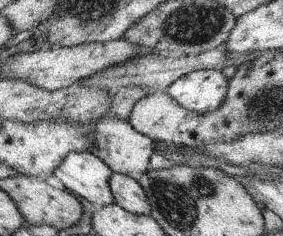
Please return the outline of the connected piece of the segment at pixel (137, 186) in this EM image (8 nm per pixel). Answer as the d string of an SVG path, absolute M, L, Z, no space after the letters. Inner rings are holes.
M113 172L109 180L115 202L137 215L150 215L150 205L141 184L133 177Z

